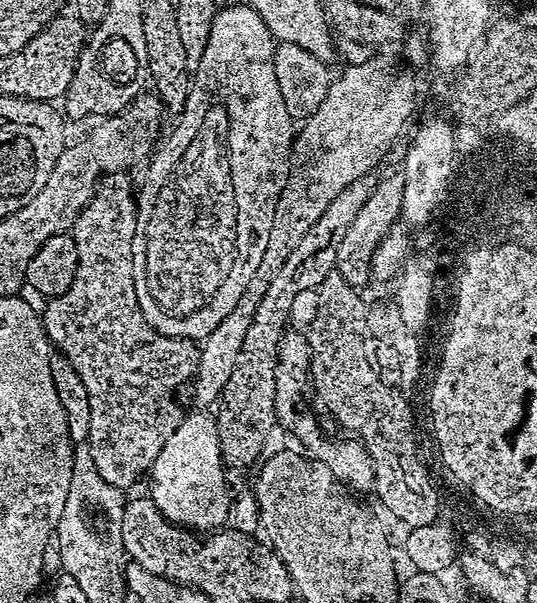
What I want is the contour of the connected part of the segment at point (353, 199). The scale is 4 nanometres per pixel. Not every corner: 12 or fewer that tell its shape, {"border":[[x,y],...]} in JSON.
{"border":[[395,144],[343,188],[268,285],[216,406],[227,471],[263,457],[278,344],[335,273],[360,208],[401,171]]}

